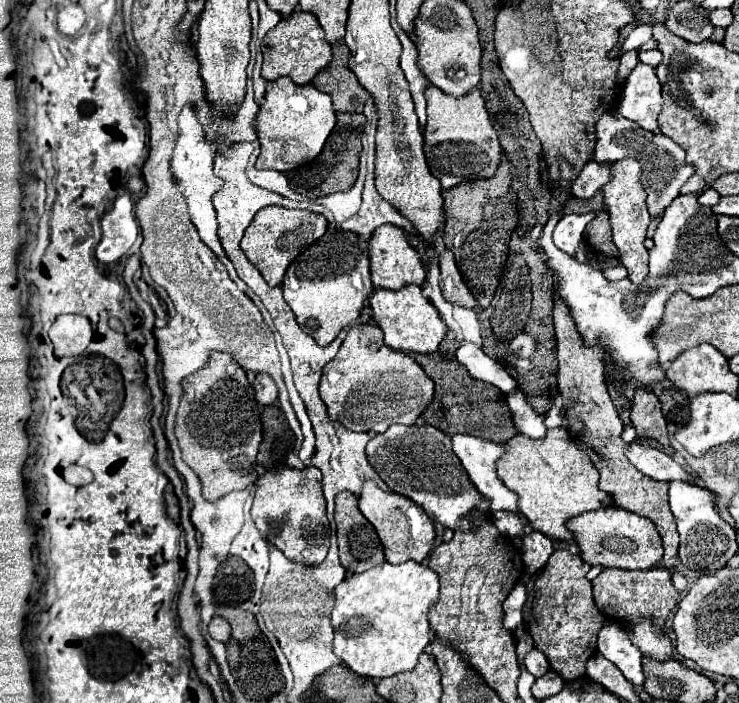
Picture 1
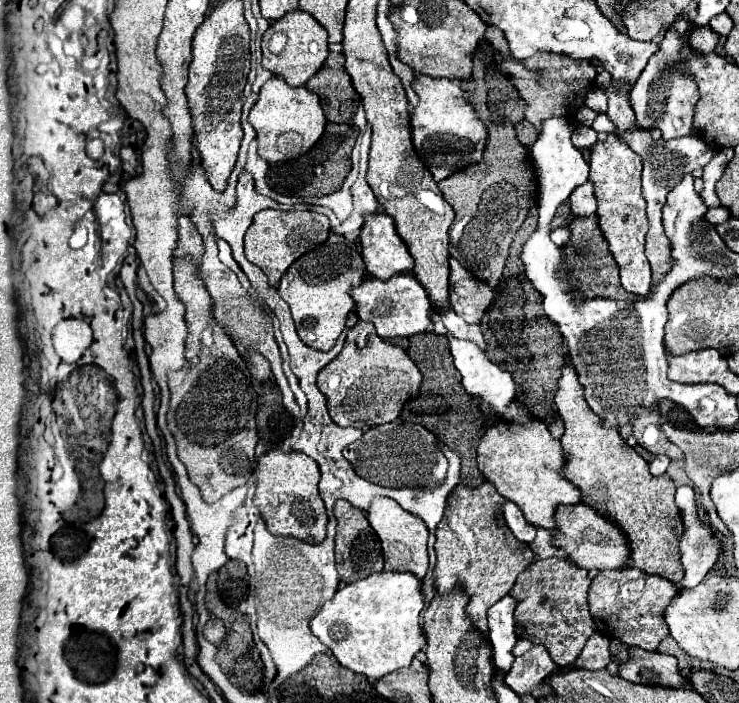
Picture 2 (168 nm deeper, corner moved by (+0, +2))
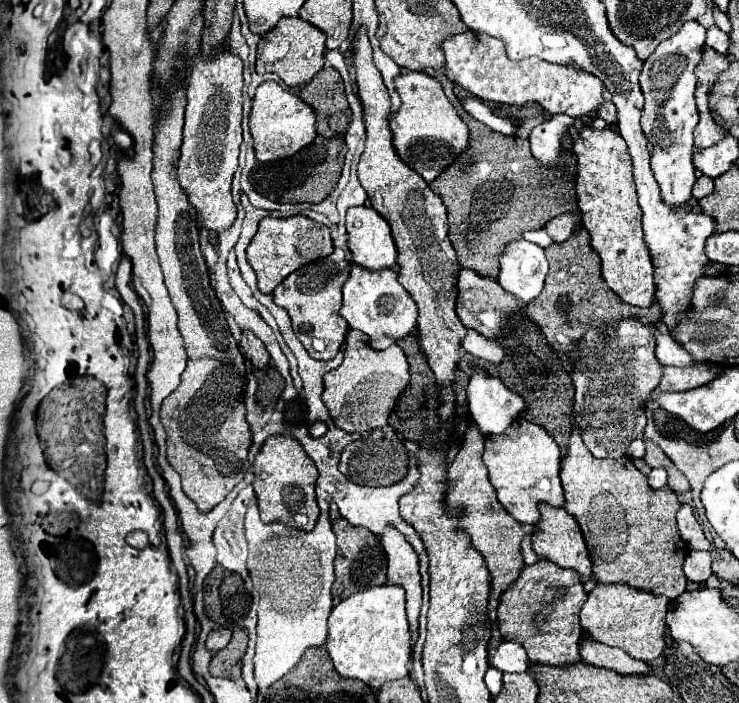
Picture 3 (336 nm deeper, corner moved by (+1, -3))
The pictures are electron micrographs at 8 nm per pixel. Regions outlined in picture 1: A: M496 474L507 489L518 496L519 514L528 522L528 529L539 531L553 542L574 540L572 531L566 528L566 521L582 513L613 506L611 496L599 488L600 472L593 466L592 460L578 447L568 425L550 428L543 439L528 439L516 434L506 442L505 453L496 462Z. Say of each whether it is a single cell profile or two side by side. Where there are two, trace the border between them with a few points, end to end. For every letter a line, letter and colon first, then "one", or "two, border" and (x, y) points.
A: one

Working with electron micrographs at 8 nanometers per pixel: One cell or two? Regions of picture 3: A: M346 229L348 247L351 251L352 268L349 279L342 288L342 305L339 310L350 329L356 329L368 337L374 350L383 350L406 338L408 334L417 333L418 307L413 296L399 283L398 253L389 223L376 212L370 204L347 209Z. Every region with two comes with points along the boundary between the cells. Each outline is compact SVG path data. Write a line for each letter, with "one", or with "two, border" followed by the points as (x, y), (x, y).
A: two, border (352, 263), (362, 265), (371, 271), (389, 267), (396, 269)

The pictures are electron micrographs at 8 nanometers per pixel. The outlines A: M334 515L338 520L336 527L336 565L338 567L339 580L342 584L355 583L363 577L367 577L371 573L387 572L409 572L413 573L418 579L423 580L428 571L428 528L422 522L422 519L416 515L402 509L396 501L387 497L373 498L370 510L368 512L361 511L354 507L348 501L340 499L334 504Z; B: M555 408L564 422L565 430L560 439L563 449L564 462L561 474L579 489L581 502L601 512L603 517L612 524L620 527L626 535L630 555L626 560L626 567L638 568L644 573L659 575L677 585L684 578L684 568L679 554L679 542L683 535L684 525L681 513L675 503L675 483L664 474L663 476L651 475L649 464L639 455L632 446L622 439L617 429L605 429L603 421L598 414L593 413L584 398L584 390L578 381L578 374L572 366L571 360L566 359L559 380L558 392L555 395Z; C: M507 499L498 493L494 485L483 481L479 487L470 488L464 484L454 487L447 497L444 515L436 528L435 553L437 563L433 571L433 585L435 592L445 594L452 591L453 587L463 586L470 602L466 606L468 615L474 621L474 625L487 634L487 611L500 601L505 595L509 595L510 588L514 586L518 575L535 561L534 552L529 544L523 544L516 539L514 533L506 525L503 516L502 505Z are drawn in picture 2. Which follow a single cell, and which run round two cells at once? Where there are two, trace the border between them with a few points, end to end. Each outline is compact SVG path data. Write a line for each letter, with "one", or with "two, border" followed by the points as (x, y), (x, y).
A: two, border (366, 513), (366, 518), (379, 539), (384, 562), (383, 569)
B: one
C: one

